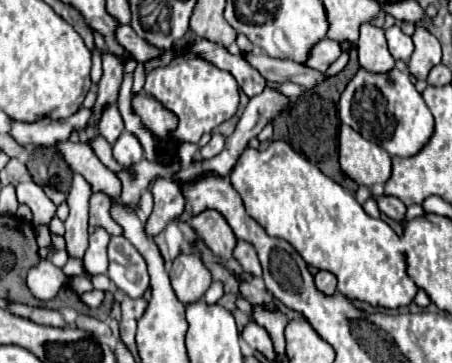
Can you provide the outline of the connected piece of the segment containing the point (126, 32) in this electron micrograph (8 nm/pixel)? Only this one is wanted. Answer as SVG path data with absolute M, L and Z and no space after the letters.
M117 24L115 28L115 40L131 54L135 54L135 58L139 62L145 62L147 58L155 58L155 54L159 54L159 48L147 46L147 42L143 42L129 24Z

